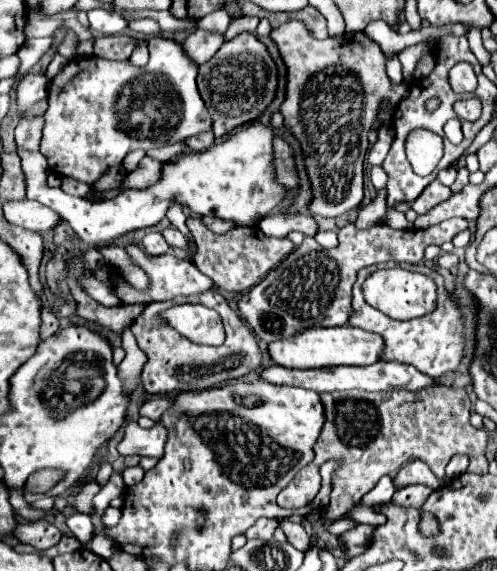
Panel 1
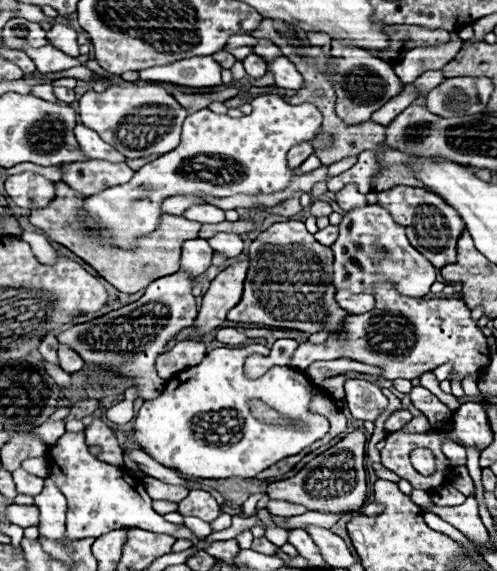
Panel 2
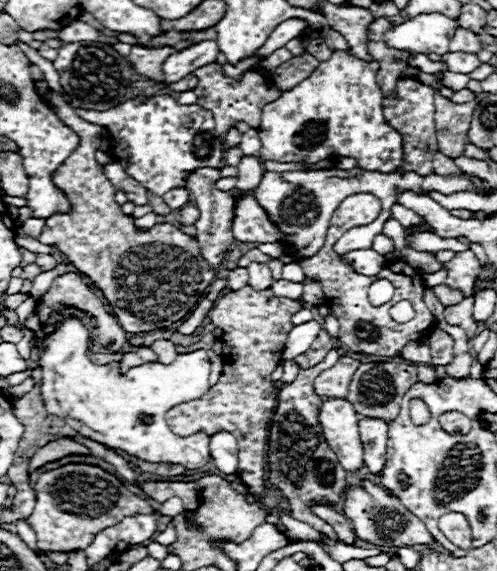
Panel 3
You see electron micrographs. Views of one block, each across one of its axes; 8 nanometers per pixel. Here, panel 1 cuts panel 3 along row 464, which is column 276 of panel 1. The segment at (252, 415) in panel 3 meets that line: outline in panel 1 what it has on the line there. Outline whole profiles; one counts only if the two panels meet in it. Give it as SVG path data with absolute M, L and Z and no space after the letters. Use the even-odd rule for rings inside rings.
M188 218L186 226L198 246L198 254L194 258L196 268L210 276L220 290L228 292L248 292L252 286L262 282L270 270L274 270L294 248L288 238L266 238L254 226L236 226L226 234L210 232L200 218Z

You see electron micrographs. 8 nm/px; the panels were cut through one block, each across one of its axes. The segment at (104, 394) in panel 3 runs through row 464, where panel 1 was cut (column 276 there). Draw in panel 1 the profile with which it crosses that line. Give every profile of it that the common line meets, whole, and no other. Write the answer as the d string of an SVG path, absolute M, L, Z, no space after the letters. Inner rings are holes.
M254 122L244 130L234 132L224 142L214 144L200 154L184 154L174 162L164 164L162 180L146 190L124 190L118 196L104 200L102 204L88 202L78 196L66 194L62 188L50 188L46 178L50 168L40 152L18 152L22 158L22 170L26 176L28 200L36 200L68 220L78 240L92 248L112 246L128 232L156 226L172 202L190 206L200 216L216 216L222 220L234 220L238 226L254 226L258 214L266 216L284 196L286 188L274 180L272 168L272 132L268 126Z

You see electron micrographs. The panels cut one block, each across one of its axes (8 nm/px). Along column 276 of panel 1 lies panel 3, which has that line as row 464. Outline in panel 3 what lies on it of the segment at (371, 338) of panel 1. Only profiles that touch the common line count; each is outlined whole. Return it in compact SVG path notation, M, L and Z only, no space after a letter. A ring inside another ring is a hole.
M328 398L320 408L320 426L328 446L336 452L346 472L356 472L364 466L364 448L358 434L358 420L354 406L342 398Z

